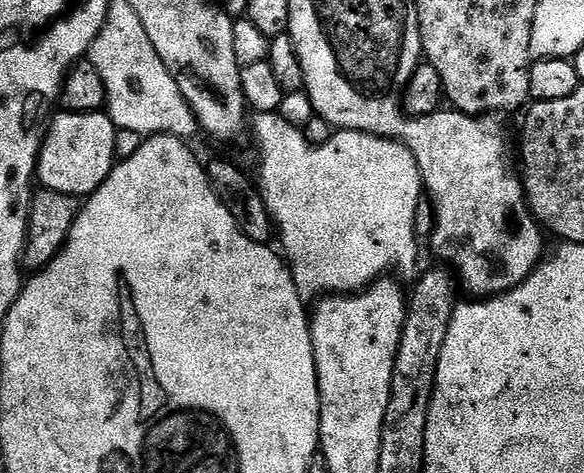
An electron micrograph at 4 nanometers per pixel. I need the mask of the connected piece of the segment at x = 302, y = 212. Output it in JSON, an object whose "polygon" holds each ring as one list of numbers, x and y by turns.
{"polygon":[[278,112,256,114,251,121,251,133,252,129,254,135,257,136,257,153,261,156,259,188,267,203,267,211,273,217,273,224,279,234,279,241,281,237,282,246,280,245,280,248,287,258,289,268,293,270,293,278,302,298,321,299,326,295,356,295,361,290,368,289,374,281,392,274,389,273,392,269,401,273,404,269,416,267,419,242,415,235,415,211,416,205,423,197,423,182,415,155,406,145,387,137,377,137,374,133,357,133,353,129,334,132,332,139,327,143,312,145,305,138,304,132,300,128,287,123,286,119,283,119]]}

